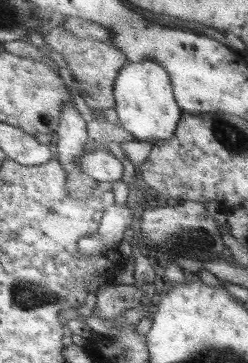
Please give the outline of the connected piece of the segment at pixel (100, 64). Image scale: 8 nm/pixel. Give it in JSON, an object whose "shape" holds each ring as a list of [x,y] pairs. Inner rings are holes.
{"shape":[[[61,25],[54,27],[43,36],[47,52],[58,53],[62,55],[64,61],[71,69],[73,79],[80,87],[80,93],[85,99],[86,105],[92,112],[93,119],[98,121],[106,121],[106,111],[116,106],[116,98],[113,96],[113,88],[115,87],[119,72],[125,67],[128,58],[121,49],[110,41],[100,41],[98,39],[82,39],[72,35],[66,31]]]}

